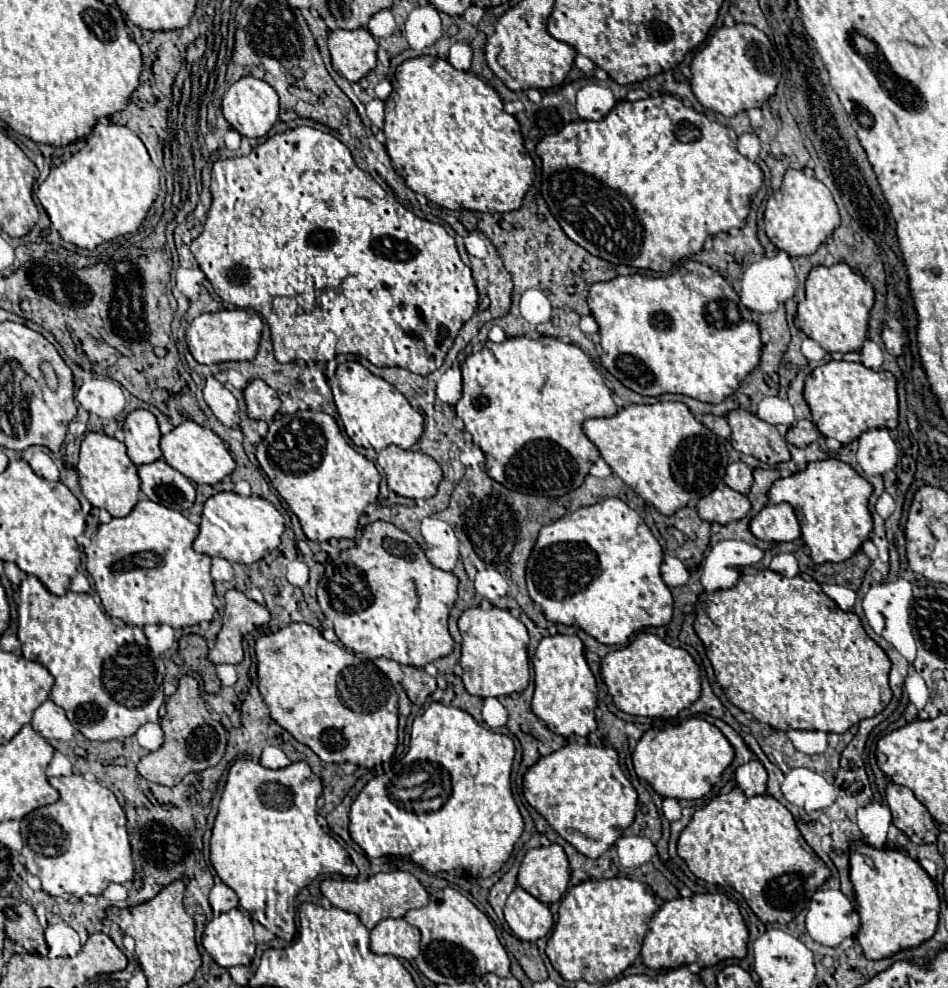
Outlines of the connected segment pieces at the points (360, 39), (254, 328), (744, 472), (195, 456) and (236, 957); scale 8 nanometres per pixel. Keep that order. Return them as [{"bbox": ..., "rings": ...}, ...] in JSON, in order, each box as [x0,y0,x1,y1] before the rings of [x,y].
[{"bbox":[328,29,378,83],"rings":[[[368,29],[330,31],[328,49],[332,55],[332,67],[350,83],[358,83],[376,67],[378,45]]]},{"bbox":[186,309,262,365],"rings":[[[222,309],[216,313],[198,315],[186,329],[186,345],[192,357],[202,365],[222,361],[252,361],[262,335],[262,319],[252,309]]]},{"bbox":[724,463,754,495],"rings":[[[730,463],[726,467],[726,477],[724,477],[724,483],[728,487],[732,487],[734,491],[746,495],[754,483],[754,477],[752,477],[752,467],[748,467],[746,463]]]},{"bbox":[160,421,236,485],"rings":[[[184,421],[178,427],[174,427],[168,435],[162,435],[160,449],[164,453],[164,459],[170,467],[180,471],[184,477],[194,481],[196,485],[214,485],[220,483],[226,475],[230,475],[236,467],[230,451],[226,449],[224,441],[208,427],[200,427],[194,421]]]},{"bbox":[202,909,256,967],"rings":[[[230,909],[214,917],[206,923],[202,945],[220,967],[248,967],[256,949],[250,915],[240,909]]]}]

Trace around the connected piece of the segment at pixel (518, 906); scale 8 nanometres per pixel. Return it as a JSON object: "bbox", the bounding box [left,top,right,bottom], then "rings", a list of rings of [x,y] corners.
{"bbox":[504,887,554,943],"rings":[[[516,887],[508,895],[506,907],[504,907],[504,917],[518,939],[532,941],[532,943],[538,941],[540,937],[548,935],[548,931],[552,929],[552,923],[554,923],[548,905],[544,905],[542,901],[532,897],[522,887]]]}

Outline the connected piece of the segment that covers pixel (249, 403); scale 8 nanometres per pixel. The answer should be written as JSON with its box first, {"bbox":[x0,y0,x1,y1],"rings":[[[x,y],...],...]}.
{"bbox":[244,379,280,421],"rings":[[[254,379],[244,389],[244,399],[250,419],[272,421],[274,413],[280,409],[280,399],[274,389],[270,389],[262,379]]]}

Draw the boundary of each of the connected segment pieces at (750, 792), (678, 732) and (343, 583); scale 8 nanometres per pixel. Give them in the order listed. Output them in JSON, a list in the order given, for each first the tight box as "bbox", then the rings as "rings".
[{"bbox":[736,761,768,797],"rings":[[[750,761],[736,769],[736,783],[746,793],[746,797],[766,793],[766,781],[768,781],[768,775],[760,761]]]},{"bbox":[632,717,734,799],"rings":[[[692,717],[666,728],[652,727],[638,741],[632,763],[640,779],[652,785],[660,797],[674,799],[700,799],[704,797],[722,777],[726,767],[734,759],[734,749],[718,727],[706,719]]]},{"bbox":[318,521,458,667],"rings":[[[374,521],[362,529],[362,537],[356,547],[340,553],[336,561],[330,561],[324,577],[318,585],[318,603],[326,619],[334,625],[340,643],[354,653],[368,659],[386,657],[400,665],[424,667],[440,657],[452,653],[454,639],[448,633],[448,615],[458,597],[458,579],[434,567],[424,549],[402,529],[386,521]]]}]

